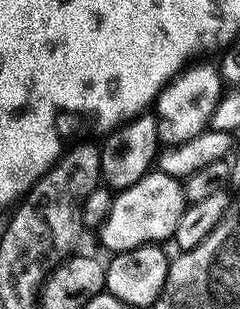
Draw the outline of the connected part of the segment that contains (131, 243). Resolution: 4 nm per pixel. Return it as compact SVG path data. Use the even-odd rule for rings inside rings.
M153 170L147 172L134 186L119 189L112 197L109 214L98 229L109 253L134 250L143 244L160 244L171 241L178 230L178 218L182 218L186 201L184 186L170 174Z

